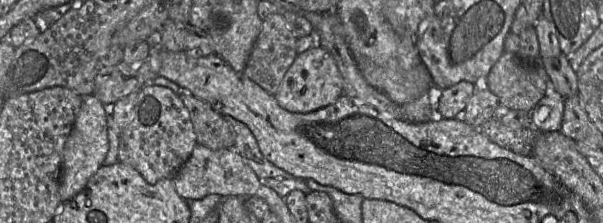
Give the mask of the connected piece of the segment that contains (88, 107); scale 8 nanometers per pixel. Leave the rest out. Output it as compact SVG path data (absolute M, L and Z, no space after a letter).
M94 95L81 96L82 104L63 150L59 183L59 195L62 202L73 199L85 188L89 179L104 164L109 151L107 114L103 103Z

